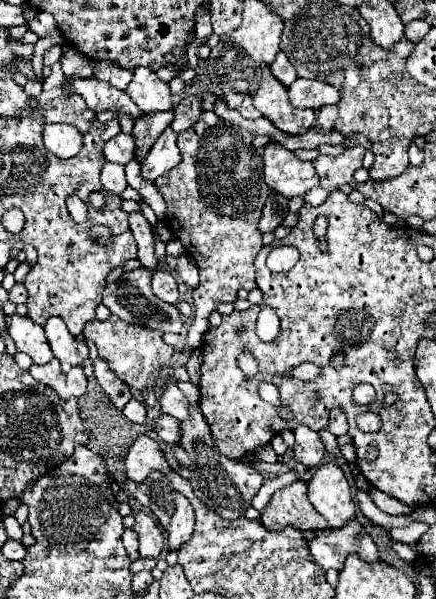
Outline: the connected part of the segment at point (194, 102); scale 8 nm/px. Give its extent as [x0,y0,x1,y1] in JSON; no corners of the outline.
[171,97,203,133]

